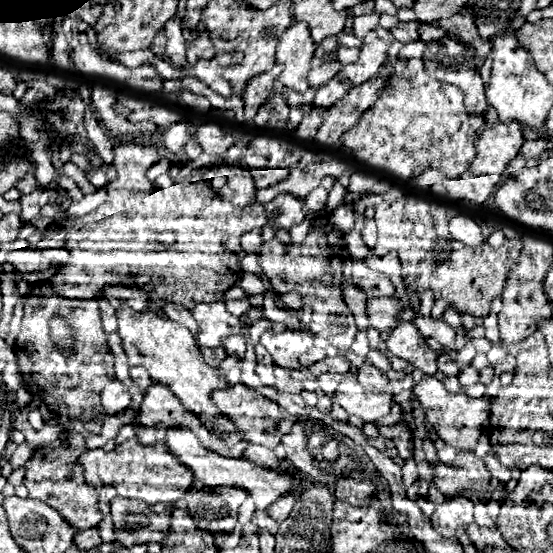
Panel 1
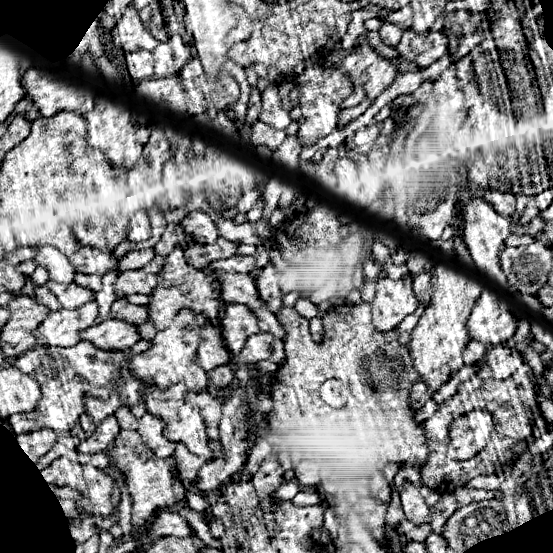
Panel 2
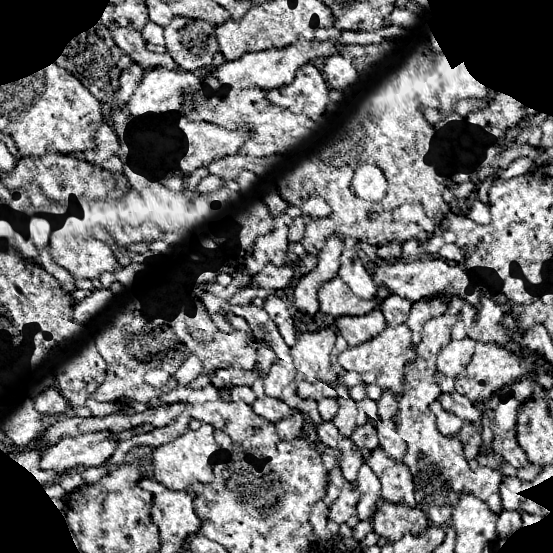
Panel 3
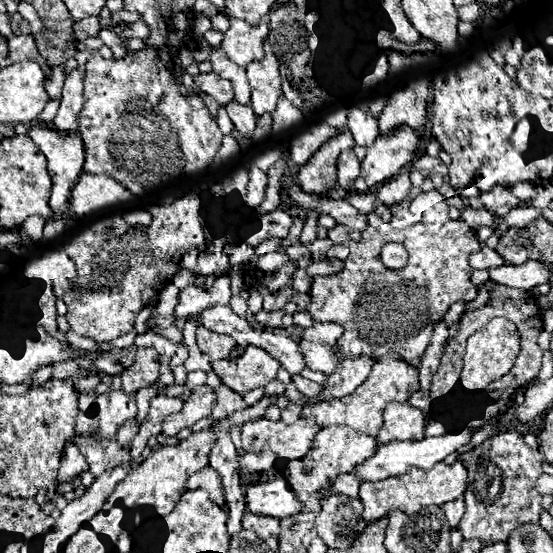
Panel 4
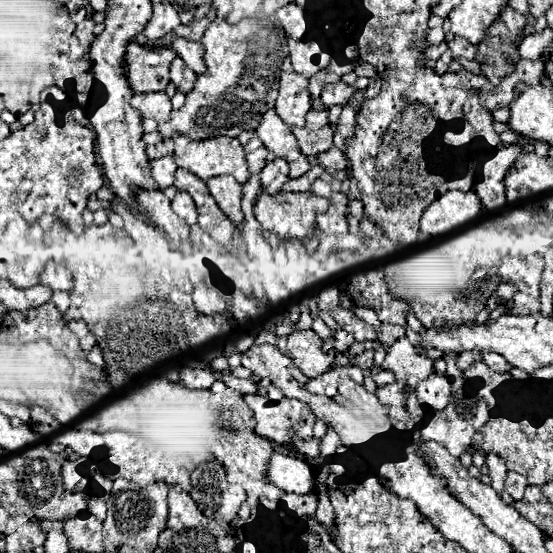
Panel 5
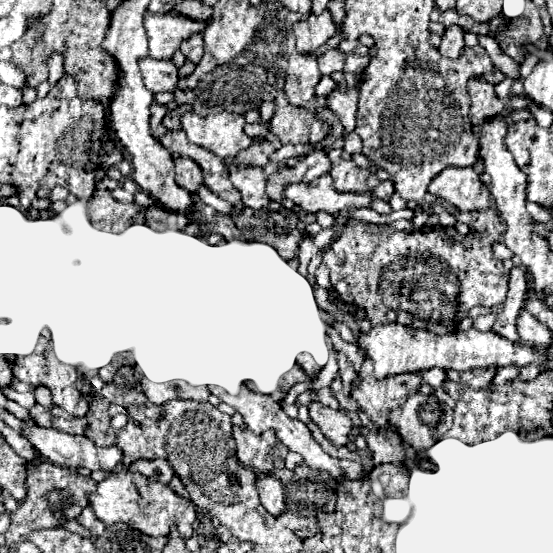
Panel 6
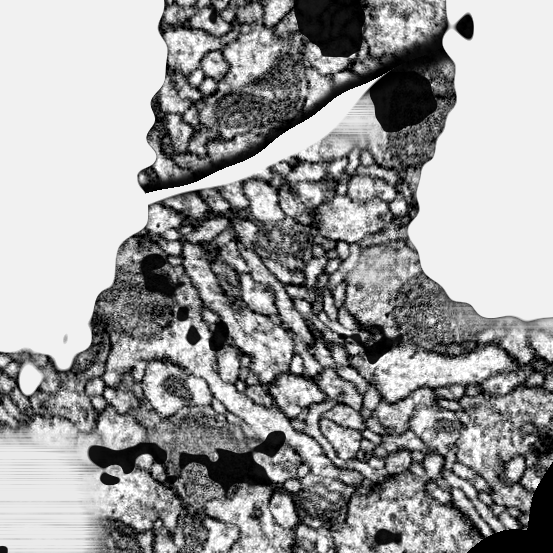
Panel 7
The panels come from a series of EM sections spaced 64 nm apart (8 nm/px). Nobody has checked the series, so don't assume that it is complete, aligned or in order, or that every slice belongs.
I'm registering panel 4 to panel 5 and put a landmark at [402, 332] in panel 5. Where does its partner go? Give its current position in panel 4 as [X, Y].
[147, 345]

